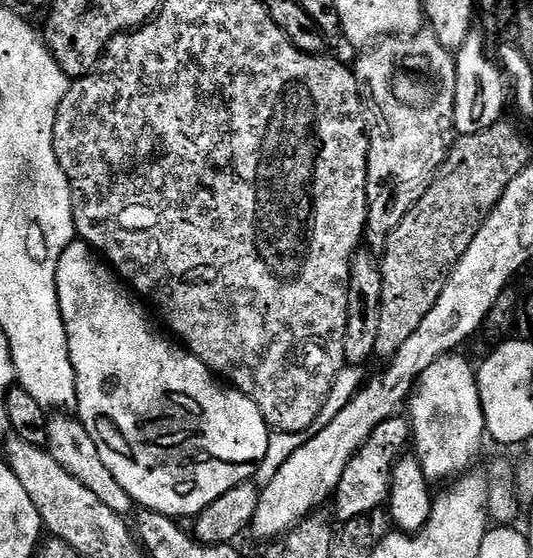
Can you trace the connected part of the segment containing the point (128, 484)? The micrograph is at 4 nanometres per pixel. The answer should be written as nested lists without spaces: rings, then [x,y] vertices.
[[[72,240],[62,251],[56,281],[61,317],[69,339],[69,357],[76,376],[74,409],[80,424],[96,440],[106,471],[118,479],[128,498],[135,504],[137,501],[144,511],[164,513],[173,519],[192,519],[235,485],[251,482],[256,468],[270,457],[270,426],[252,398],[225,384],[183,344],[167,341],[156,333],[141,298],[101,260],[87,241]]]

